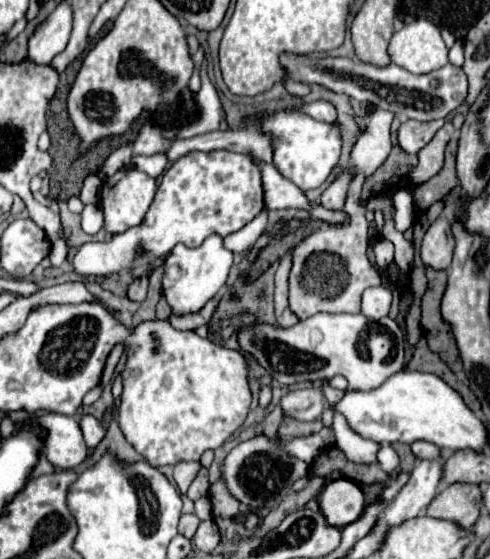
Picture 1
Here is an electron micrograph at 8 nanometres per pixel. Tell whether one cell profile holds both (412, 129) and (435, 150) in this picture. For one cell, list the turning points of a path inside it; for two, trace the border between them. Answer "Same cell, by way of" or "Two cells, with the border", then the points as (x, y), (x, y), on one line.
Two cells, with the border (418, 155), (419, 150), (422, 150), (425, 146), (427, 146), (427, 144), (429, 144), (429, 142), (436, 136), (436, 133), (446, 124), (446, 122)

